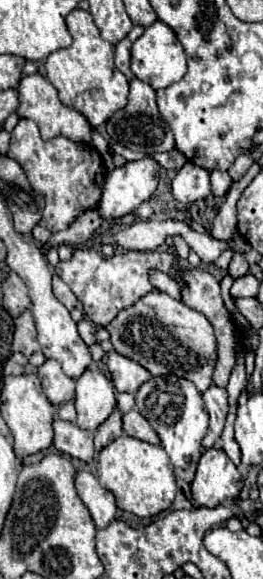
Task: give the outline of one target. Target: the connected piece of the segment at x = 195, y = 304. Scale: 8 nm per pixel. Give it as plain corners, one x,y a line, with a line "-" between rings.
190,269
190,271
184,271
180,273
182,279
186,281
186,287
182,289
182,303
204,313
208,317
208,321
212,323
214,331
216,331
216,341
218,341
218,363
216,363
216,369
214,369
214,385
218,387
226,387
228,383
228,377
230,377
230,371
234,367
234,347
238,345
240,341
240,333
238,329
234,327
232,323
232,315
226,311
224,307
224,301
220,297
220,283
216,281
214,275
210,275
208,271
202,271
202,269

